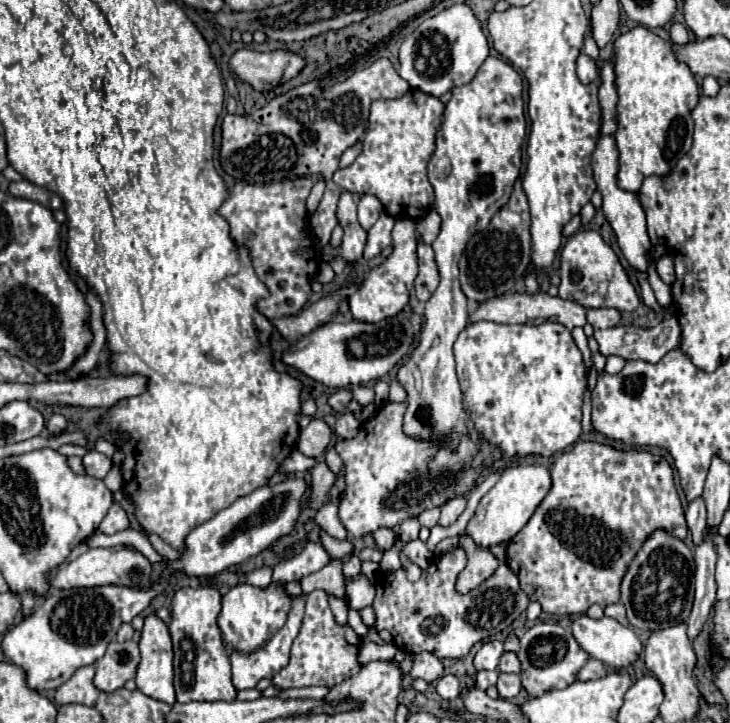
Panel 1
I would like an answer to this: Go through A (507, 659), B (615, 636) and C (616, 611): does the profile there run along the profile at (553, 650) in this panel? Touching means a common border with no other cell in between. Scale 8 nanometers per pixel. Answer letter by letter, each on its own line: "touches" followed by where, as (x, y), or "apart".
A: touches (520, 662)
B: touches (577, 642)
C: apart

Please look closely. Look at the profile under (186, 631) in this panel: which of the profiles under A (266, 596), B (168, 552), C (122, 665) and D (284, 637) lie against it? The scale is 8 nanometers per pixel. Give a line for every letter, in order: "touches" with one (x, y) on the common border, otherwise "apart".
A: touches (217, 624)
B: apart
C: apart
D: touches (230, 671)

